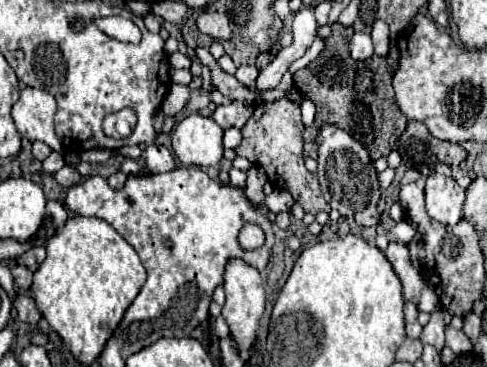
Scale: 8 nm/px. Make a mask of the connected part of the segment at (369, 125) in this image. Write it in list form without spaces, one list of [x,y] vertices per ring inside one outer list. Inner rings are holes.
[[[333,24],[331,30],[333,32],[325,40],[323,52],[307,68],[293,74],[295,88],[301,92],[301,96],[315,102],[317,106],[315,124],[303,132],[305,156],[317,158],[317,134],[321,132],[321,126],[333,124],[333,126],[341,126],[341,130],[345,130],[347,134],[353,134],[353,138],[357,138],[369,150],[371,162],[375,162],[381,156],[389,156],[389,152],[395,148],[397,138],[407,128],[407,118],[399,108],[391,108],[395,106],[391,78],[379,82],[377,94],[355,92],[353,78],[357,72],[357,62],[349,56],[349,36],[353,34],[353,30],[343,28],[341,24]],[[385,102],[389,108],[385,108]]]

